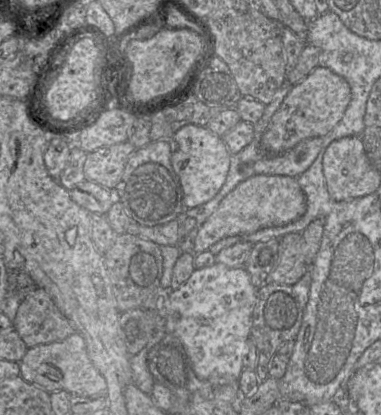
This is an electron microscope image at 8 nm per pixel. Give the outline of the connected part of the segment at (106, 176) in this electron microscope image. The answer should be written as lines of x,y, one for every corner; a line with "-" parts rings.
126,141
87,153
83,167
86,181
114,191
120,183
129,157
135,150
136,147

